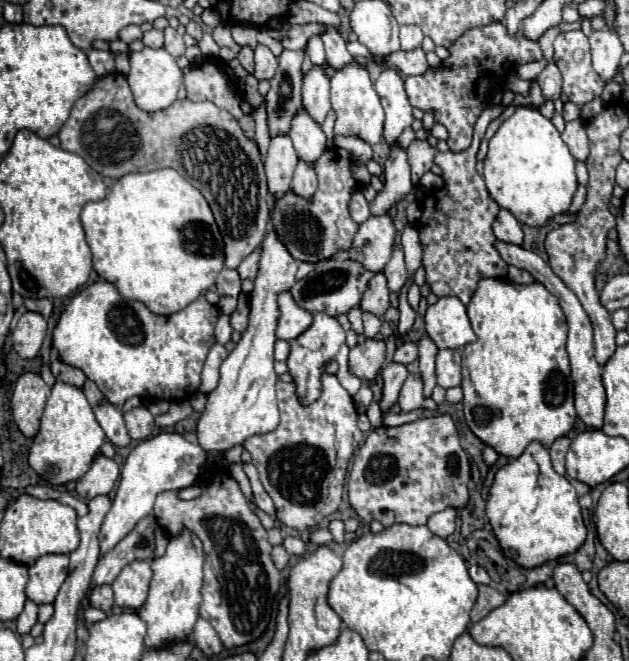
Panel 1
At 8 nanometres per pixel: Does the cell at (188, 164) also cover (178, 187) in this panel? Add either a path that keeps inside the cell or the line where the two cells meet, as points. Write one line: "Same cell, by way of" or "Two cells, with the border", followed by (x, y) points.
Two cells, with the border (142, 173), (161, 170), (162, 168), (176, 170), (176, 172), (180, 173), (180, 176), (186, 178), (204, 196), (211, 210)

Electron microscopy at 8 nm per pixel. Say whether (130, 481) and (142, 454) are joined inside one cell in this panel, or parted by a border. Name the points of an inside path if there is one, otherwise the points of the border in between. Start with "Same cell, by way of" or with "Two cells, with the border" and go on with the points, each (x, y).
Same cell, by way of (133, 468)

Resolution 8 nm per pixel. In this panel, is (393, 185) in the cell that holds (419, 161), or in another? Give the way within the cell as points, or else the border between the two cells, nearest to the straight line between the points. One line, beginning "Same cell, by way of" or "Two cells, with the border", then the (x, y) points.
Two cells, with the border (406, 151), (408, 164), (411, 168), (411, 181), (415, 187)

